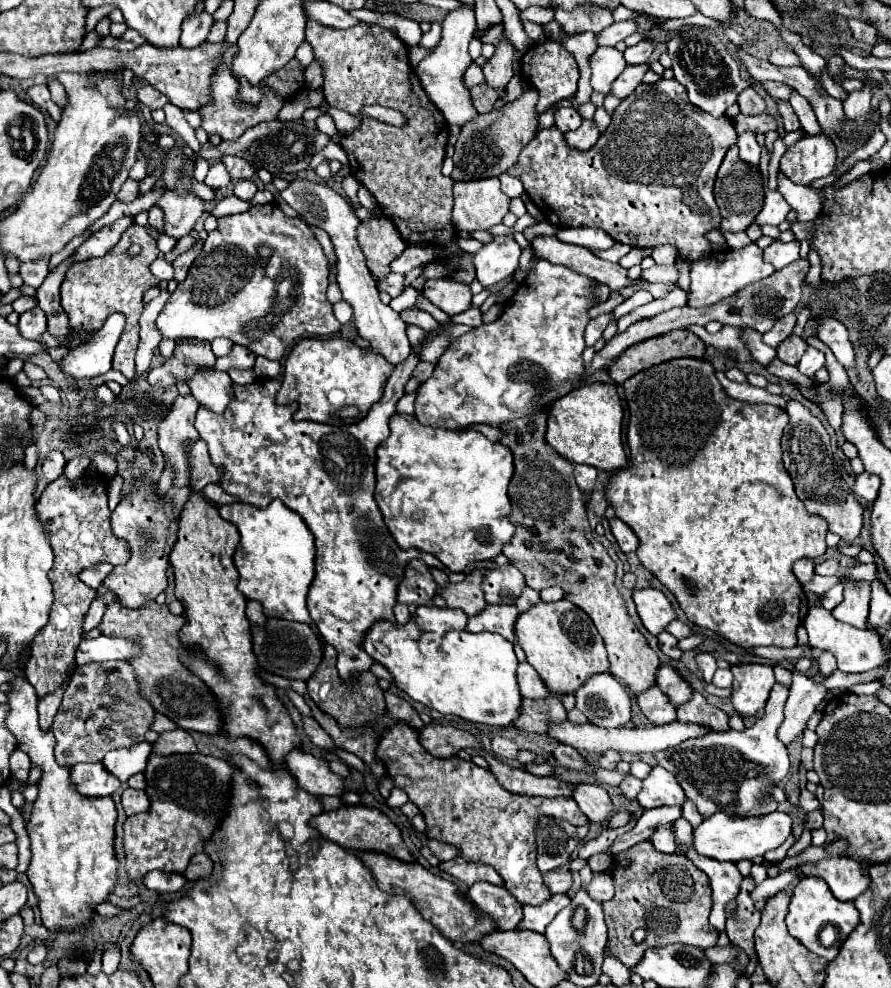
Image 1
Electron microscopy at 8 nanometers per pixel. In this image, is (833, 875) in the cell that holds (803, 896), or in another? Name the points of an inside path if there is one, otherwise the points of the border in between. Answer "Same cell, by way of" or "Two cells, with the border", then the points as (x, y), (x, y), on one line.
Two cells, with the border (803, 876), (821, 877), (828, 884), (830, 891), (832, 891), (834, 897), (838, 899), (838, 901), (854, 902)

